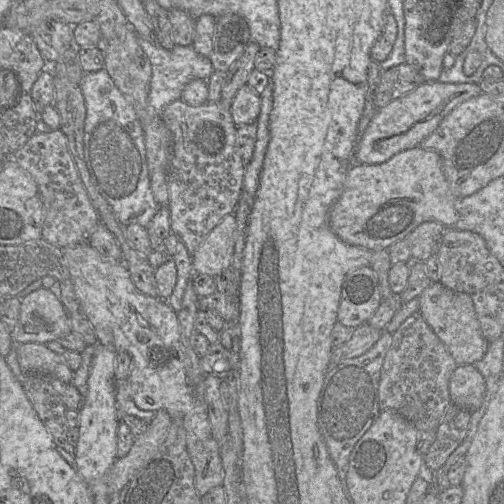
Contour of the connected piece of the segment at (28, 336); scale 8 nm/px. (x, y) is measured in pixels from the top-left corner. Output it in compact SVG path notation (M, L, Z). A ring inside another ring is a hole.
M41 287L21 300L18 323L10 332L10 336L14 345L28 342L45 344L58 340L69 332L71 332L69 313L50 289Z

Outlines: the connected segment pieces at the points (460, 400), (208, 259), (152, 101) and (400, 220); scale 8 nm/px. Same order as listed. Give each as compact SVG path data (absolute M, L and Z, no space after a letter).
M473 364L458 365L449 380L451 401L470 414L480 408L486 390L483 375Z
M228 214L211 230L191 256L194 274L214 277L231 267L236 228L234 215Z
M139 38L139 43L151 64L148 102L160 116L169 103L182 99L182 92L187 83L195 79L207 80L214 72L209 58L199 55L192 46L175 45L172 49L164 49L157 43L142 38Z
M420 145L401 151L380 164L356 162L350 166L342 191L329 212L329 226L344 243L369 250L387 249L404 240L418 225L437 221L445 227L454 227L458 221L457 199L452 195L444 175L440 155Z

